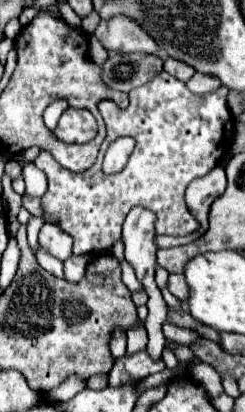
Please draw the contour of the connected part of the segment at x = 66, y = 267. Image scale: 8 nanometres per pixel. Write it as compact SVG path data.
M71 256L65 264L63 264L63 272L65 272L65 278L69 282L79 282L85 274L85 266L91 258L89 256Z

